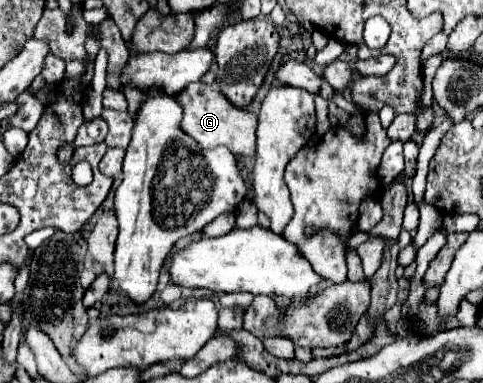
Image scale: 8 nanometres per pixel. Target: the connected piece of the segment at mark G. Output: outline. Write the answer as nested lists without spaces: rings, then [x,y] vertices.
[[[194,82],[186,88],[182,88],[174,98],[184,110],[180,128],[188,136],[192,136],[202,148],[226,146],[238,158],[254,156],[254,150],[256,150],[256,134],[254,132],[256,132],[256,124],[258,124],[258,118],[254,112],[238,110],[236,106],[230,106],[230,102],[226,102],[226,98],[222,98],[222,92],[218,88],[212,88],[204,82]]]

